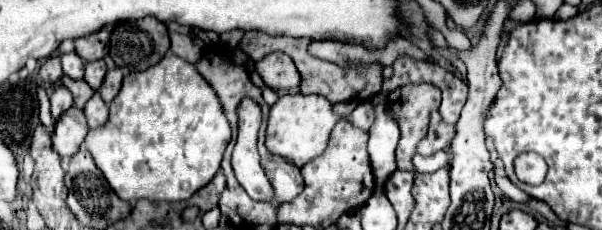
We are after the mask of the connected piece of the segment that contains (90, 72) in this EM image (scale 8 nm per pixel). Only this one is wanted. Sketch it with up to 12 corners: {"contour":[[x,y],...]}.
{"contour":[[86,63],[84,81],[96,91],[106,75],[106,63]]}

